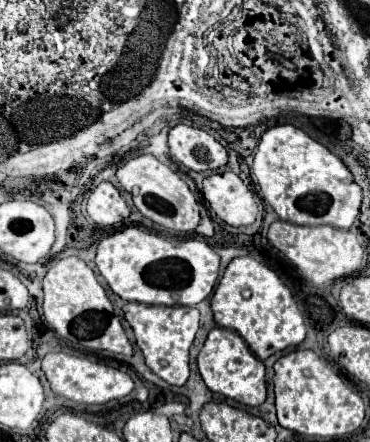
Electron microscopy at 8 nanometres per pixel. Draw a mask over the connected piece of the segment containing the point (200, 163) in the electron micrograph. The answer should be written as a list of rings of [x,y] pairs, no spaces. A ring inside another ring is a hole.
[[[178,124],[168,134],[170,156],[178,166],[188,170],[206,172],[226,166],[226,148],[202,128]]]

